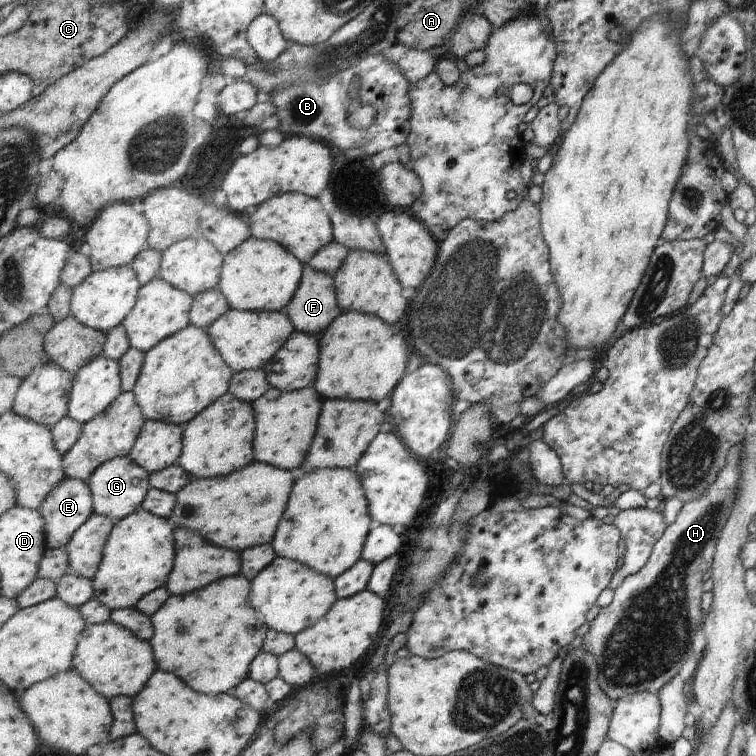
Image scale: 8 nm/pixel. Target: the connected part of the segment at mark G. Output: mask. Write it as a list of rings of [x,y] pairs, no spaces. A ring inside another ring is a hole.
[[[130,456],[105,462],[95,470],[88,481],[94,495],[94,512],[111,517],[115,521],[137,513],[150,492],[150,475],[150,471],[139,466]]]

